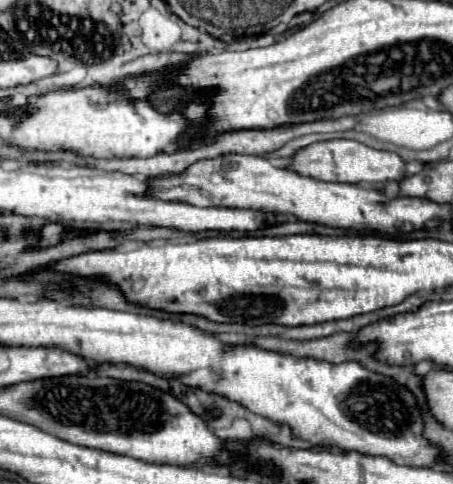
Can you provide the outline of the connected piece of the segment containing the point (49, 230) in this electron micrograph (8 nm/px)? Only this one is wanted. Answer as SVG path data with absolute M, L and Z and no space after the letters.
M47 223L41 231L41 245L55 245L63 237L67 237L67 235L59 223Z

